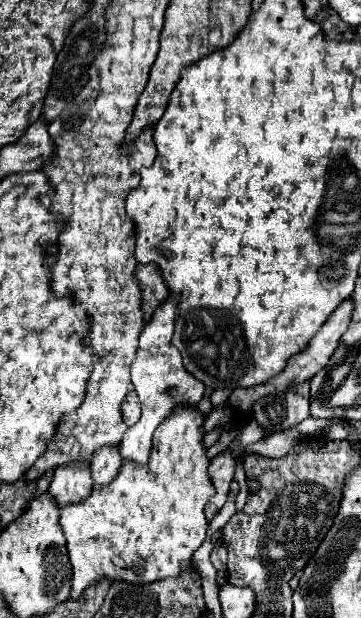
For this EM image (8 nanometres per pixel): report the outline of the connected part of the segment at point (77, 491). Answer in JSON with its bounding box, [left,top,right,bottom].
[50,463,92,507]

